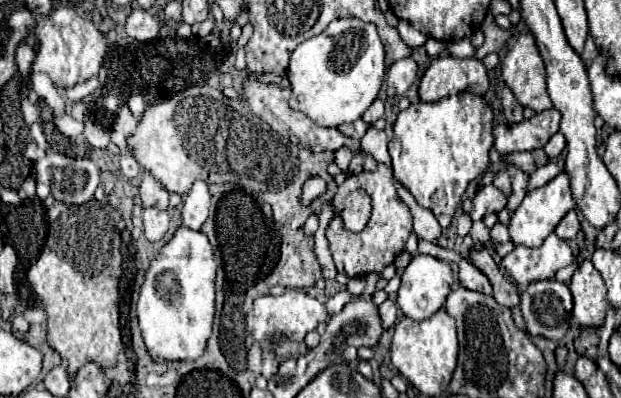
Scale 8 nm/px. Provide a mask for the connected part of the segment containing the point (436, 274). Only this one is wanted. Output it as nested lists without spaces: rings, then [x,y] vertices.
[[[414,231],[406,243],[405,250],[410,251],[410,254],[414,257],[412,257],[410,265],[406,267],[406,271],[402,275],[402,285],[398,289],[398,299],[396,301],[398,301],[398,307],[402,309],[402,313],[406,317],[422,321],[422,319],[432,317],[438,309],[444,307],[446,297],[450,293],[450,287],[454,283],[454,277],[452,277],[452,269],[446,261],[418,251],[418,237]]]

